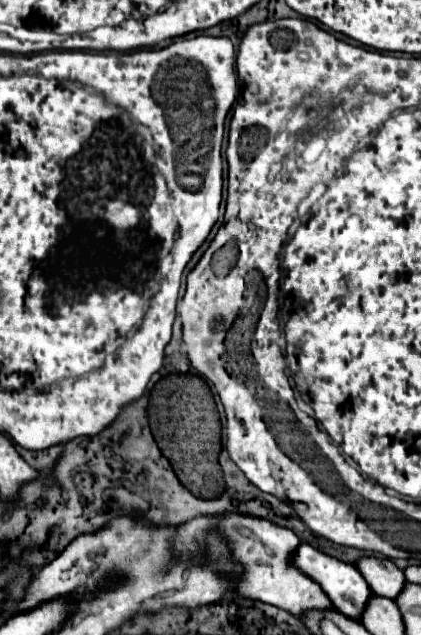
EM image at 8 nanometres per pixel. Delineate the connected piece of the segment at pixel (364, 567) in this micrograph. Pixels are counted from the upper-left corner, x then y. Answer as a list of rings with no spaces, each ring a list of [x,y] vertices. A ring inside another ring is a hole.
[[[364,557],[356,567],[376,595],[388,595],[388,599],[396,601],[396,595],[404,589],[404,573],[390,559]]]

